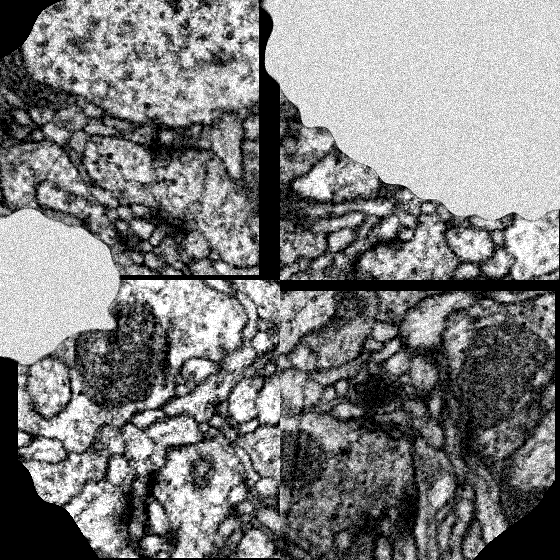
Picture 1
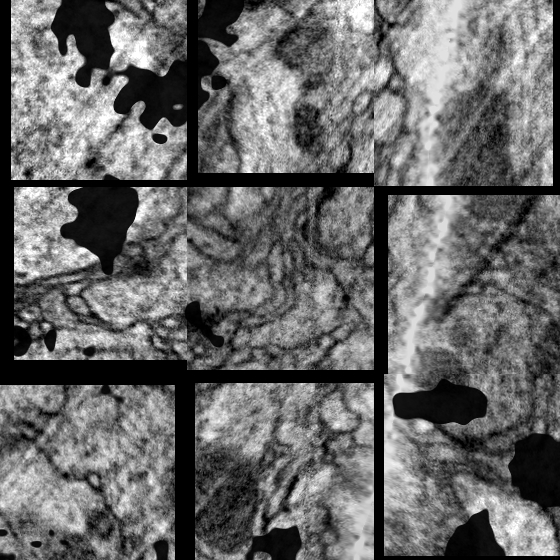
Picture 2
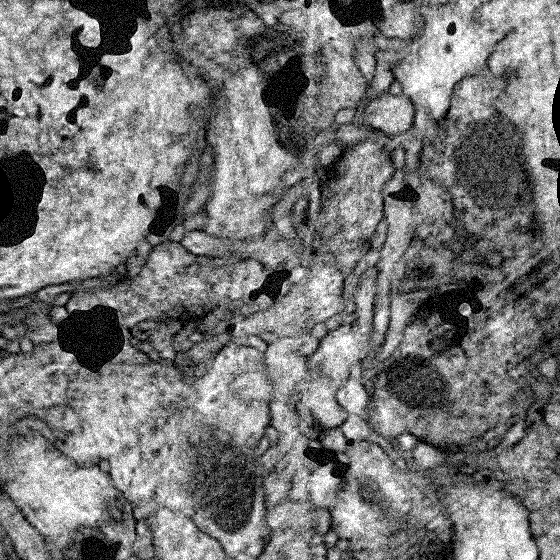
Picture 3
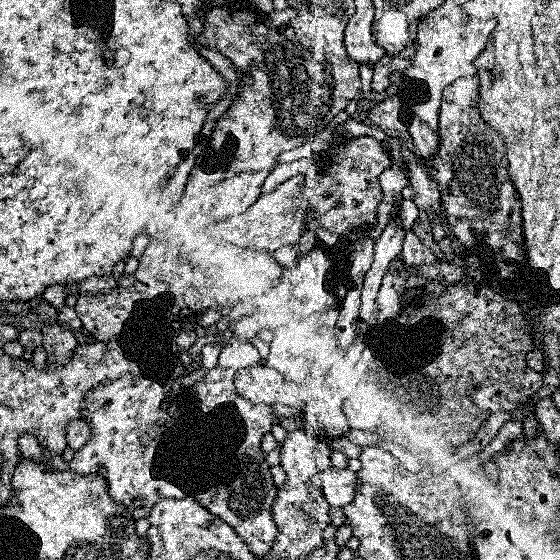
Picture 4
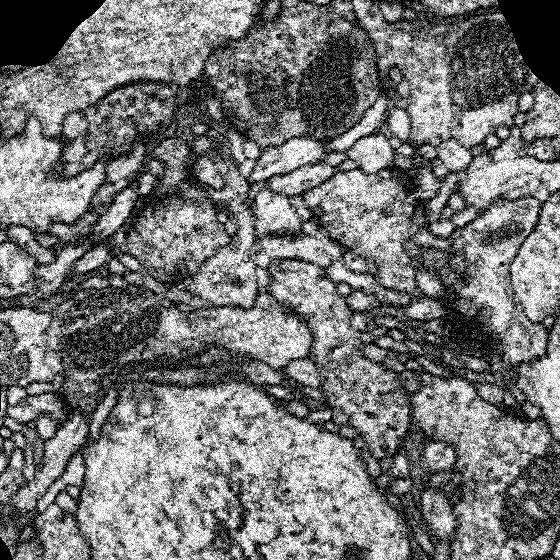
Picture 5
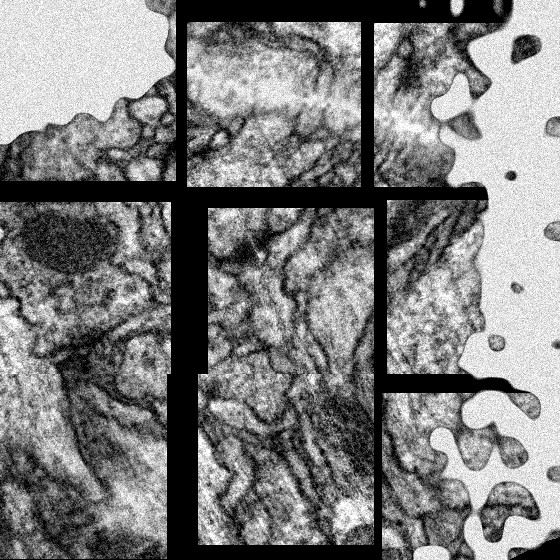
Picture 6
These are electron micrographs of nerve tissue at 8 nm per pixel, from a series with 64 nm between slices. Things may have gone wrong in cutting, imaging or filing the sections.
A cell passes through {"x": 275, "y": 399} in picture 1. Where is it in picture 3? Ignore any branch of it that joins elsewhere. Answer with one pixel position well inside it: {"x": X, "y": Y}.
{"x": 352, "y": 397}

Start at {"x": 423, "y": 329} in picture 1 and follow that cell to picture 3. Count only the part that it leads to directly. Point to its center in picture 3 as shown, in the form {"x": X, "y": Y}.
{"x": 398, "y": 211}

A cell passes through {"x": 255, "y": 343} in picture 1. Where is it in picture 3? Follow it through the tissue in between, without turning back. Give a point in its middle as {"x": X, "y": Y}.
{"x": 306, "y": 343}

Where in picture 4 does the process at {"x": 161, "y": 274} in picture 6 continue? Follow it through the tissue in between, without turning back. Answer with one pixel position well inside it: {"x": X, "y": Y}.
{"x": 310, "y": 285}

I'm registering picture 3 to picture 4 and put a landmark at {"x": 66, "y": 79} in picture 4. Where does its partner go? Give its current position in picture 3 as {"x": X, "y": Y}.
{"x": 62, "y": 106}

